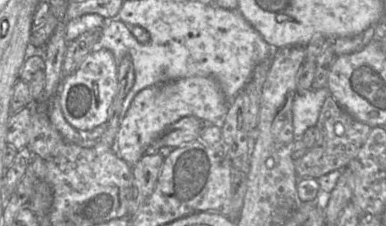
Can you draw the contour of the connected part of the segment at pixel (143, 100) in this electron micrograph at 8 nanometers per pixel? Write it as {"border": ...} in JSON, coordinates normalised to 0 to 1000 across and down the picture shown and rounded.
{"border":[[[497,336],[422,363],[363,403],[311,540],[293,664],[337,739],[391,664],[394,628],[438,553],[487,513],[503,513],[570,566],[578,562],[596,460],[565,363],[549,341]]]}

